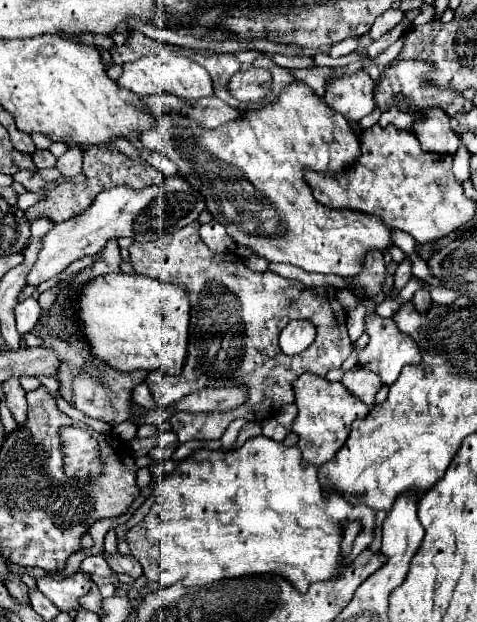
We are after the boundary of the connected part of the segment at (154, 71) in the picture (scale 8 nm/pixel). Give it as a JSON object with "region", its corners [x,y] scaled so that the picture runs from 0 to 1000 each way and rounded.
{"region":[[[344,80],[344,87],[327,90],[302,90],[285,100],[260,103],[260,119],[247,125],[247,138],[264,141],[289,154],[310,154],[310,151],[365,151],[382,161],[415,161],[415,158],[436,158],[449,151],[440,119],[432,109],[419,103],[403,100],[398,93],[369,87],[361,80]]]}

